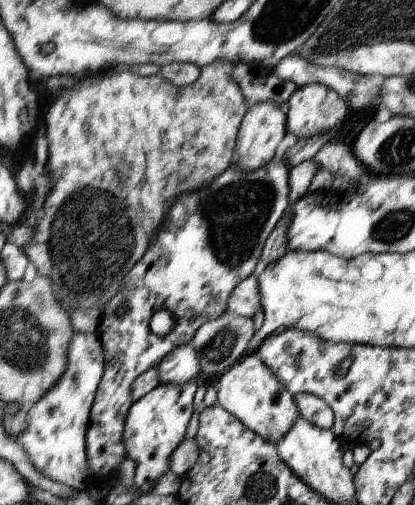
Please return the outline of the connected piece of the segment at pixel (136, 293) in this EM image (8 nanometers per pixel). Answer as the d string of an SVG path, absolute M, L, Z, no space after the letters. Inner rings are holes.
M282 159L278 163L269 163L254 172L243 172L237 169L237 167L229 167L221 175L218 175L210 185L207 184L201 189L198 189L197 192L188 192L177 198L177 203L170 209L170 213L166 215L163 226L160 227L154 242L150 245L150 249L147 250L146 254L142 257L142 261L137 262L130 271L127 272L127 275L124 275L120 290L101 308L101 319L97 332L99 335L103 335L102 347L107 347L107 375L102 375L101 383L98 387L99 399L94 400L93 411L90 414L89 433L86 434L87 455L89 456L90 473L92 477L97 479L106 478L108 475L111 475L111 473L117 473L117 465L127 458L123 431L125 429L127 412L133 405L133 383L147 370L157 368L162 362L162 359L165 358L171 350L188 344L194 338L199 327L223 315L225 311L229 309L229 299L233 295L235 289L237 289L241 282L246 281L257 269L259 263L261 263L262 249L263 246L266 245L267 238L273 233L275 226L278 225L282 217L286 214L289 205L291 205L288 201L288 179L289 164L286 163L285 159ZM123 305L124 314L121 314L119 319L115 319L114 312L117 312ZM158 311L170 311L171 315L175 318L175 327L173 327L173 331L170 331L167 335L155 335L155 333L151 331L151 318L153 314Z

